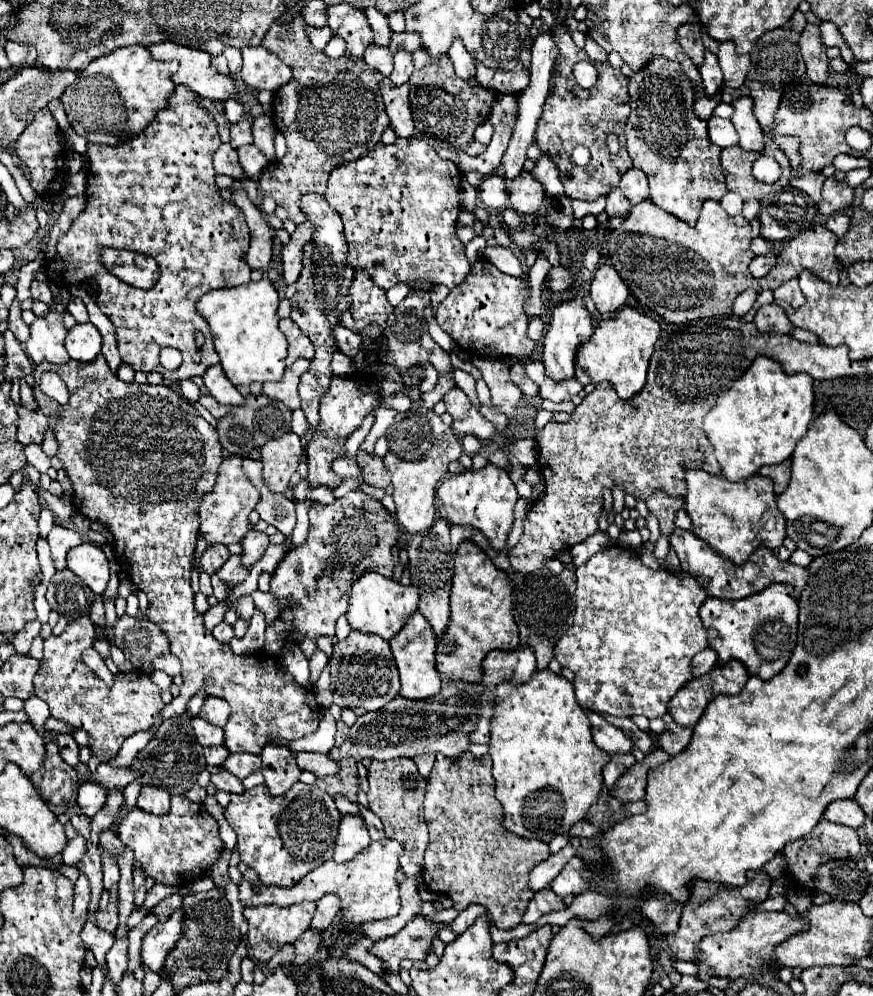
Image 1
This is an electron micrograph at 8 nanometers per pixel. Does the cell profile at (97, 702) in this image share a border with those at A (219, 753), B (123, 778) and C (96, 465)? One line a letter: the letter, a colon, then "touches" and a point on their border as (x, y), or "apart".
A: apart
B: touches (98, 766)
C: touches (137, 731)

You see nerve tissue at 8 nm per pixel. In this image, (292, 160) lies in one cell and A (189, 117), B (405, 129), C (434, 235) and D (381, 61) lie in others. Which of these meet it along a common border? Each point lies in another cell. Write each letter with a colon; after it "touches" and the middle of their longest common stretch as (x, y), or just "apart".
A: apart
B: touches (384, 106)
C: touches (343, 163)
D: touches (374, 68)

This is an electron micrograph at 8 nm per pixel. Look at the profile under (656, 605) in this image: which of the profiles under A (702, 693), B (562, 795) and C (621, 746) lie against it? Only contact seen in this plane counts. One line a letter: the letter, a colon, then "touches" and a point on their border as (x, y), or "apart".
A: touches (675, 694)
B: touches (576, 698)
C: touches (595, 711)

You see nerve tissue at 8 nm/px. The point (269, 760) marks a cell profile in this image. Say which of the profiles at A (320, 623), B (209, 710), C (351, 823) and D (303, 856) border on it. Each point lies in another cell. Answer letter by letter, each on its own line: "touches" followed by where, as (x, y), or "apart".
A: apart
B: apart
C: apart
D: touches (280, 794)

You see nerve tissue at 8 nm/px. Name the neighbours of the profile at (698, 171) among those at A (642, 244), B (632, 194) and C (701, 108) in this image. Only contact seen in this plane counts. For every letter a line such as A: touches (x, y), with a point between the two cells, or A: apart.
A: touches (680, 218)
B: touches (644, 177)
C: touches (695, 113)

